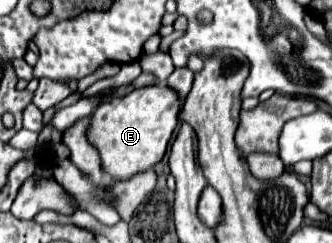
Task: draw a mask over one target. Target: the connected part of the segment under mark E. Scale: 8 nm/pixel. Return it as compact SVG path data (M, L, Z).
M162 84L136 88L124 98L114 96L100 104L90 118L86 138L98 150L102 170L116 180L124 180L156 166L164 158L168 140L178 124L178 108L176 92Z

